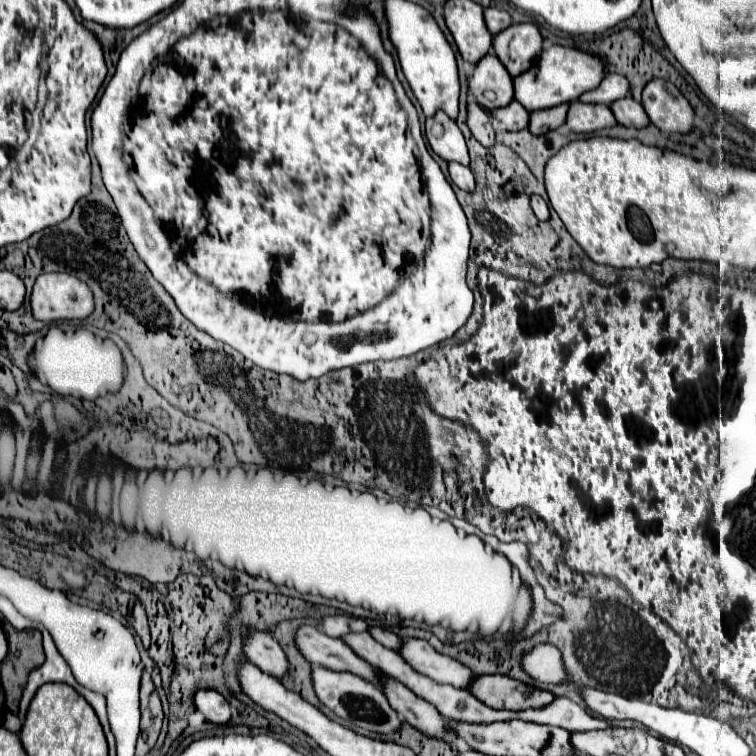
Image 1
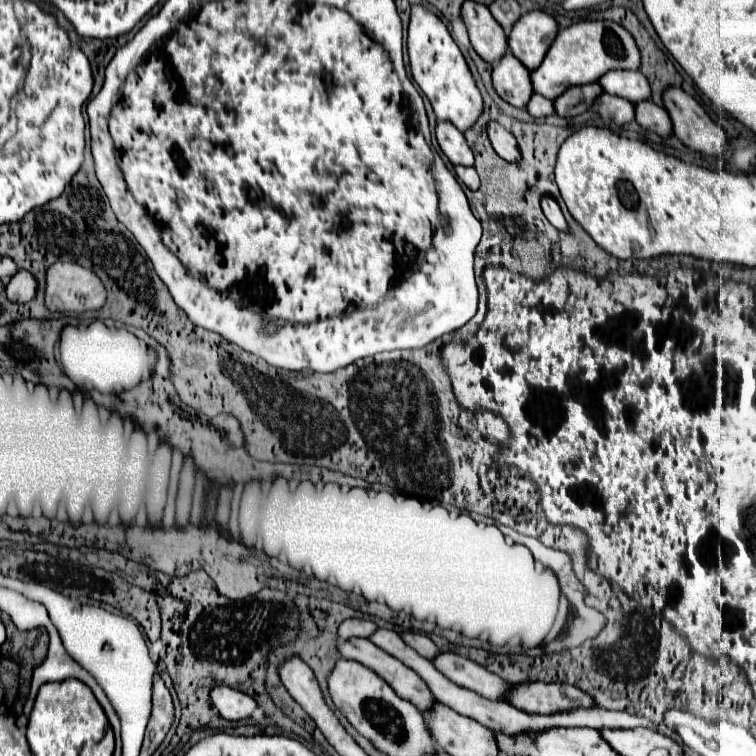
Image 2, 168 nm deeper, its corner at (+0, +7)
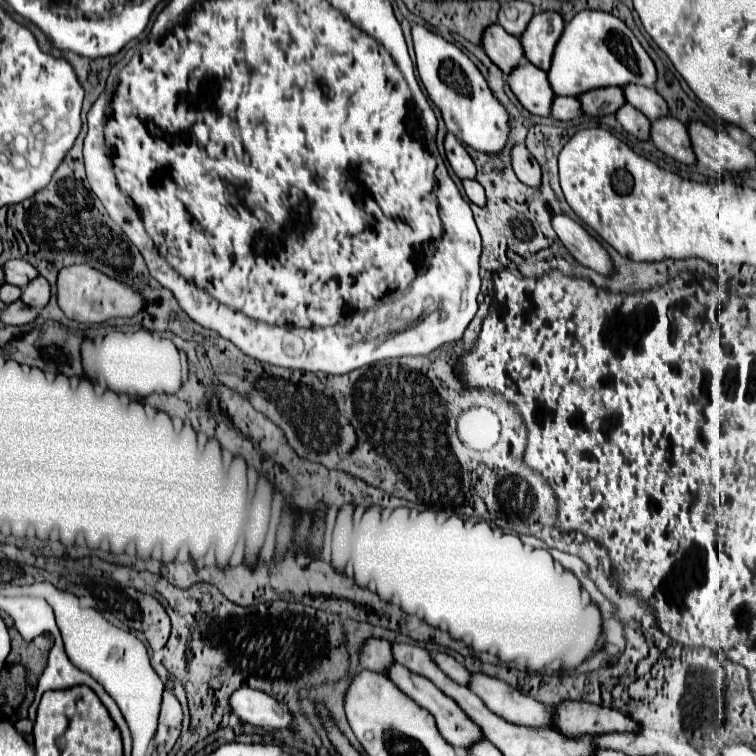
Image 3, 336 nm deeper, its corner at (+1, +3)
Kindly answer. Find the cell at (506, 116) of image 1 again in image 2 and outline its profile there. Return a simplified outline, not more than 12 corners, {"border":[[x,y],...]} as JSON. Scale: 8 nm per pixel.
{"border":[[531,96],[525,108],[533,118],[553,114],[553,102]]}

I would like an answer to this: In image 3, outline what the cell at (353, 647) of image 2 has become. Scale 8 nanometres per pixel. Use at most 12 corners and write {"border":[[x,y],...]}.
{"border":[[396,664],[390,680],[428,710],[442,738],[470,750],[484,732],[424,676]]}

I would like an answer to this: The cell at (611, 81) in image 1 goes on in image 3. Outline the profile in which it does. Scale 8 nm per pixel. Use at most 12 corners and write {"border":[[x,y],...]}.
{"border":[[630,84],[628,104],[652,122],[670,114],[656,90]]}

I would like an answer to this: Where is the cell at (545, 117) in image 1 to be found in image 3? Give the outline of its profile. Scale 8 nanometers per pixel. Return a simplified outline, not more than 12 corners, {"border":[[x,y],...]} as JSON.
{"border":[[622,88],[582,94],[586,114],[616,114],[626,104]]}

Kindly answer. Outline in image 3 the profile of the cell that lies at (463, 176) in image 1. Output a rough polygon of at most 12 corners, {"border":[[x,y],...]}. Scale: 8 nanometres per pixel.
{"border":[[462,180],[466,196],[486,206],[484,188],[476,180]]}

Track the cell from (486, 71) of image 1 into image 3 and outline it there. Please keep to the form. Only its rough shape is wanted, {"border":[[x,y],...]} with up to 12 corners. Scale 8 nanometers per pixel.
{"border":[[524,60],[508,84],[528,112],[550,116],[548,74]]}

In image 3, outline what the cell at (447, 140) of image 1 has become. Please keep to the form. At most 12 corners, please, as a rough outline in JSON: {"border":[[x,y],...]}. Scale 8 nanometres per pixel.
{"border":[[448,134],[446,158],[454,174],[476,178],[476,166],[464,144]]}

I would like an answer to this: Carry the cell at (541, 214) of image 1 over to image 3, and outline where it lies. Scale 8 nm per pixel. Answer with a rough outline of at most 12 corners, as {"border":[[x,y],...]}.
{"border":[[554,216],[558,238],[582,266],[614,274],[610,254],[578,222]]}

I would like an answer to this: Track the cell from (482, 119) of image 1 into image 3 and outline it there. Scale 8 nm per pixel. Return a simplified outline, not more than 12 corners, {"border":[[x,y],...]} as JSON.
{"border":[[524,144],[512,148],[516,176],[530,188],[540,188],[542,170]]}

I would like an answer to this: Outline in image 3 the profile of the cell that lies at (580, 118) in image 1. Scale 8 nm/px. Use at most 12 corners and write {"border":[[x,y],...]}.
{"border":[[624,104],[616,118],[626,132],[650,140],[652,122],[634,106]]}

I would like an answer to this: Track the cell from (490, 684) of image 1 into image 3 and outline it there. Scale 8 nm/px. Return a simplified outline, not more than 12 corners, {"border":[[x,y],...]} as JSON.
{"border":[[588,702],[552,712],[568,738],[640,732],[630,716]]}

